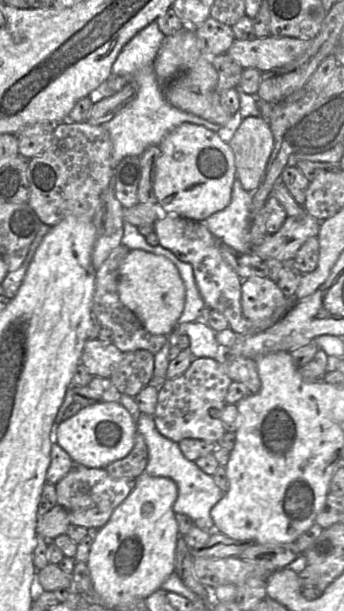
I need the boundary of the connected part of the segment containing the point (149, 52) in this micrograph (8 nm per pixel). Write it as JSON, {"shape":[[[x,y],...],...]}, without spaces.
{"shape":[[[157,20],[139,31],[120,51],[113,66],[113,76],[130,78],[135,85],[133,99],[123,107],[111,120],[101,124],[110,135],[113,151],[111,165],[116,169],[126,156],[140,156],[146,148],[160,145],[162,140],[180,124],[189,122],[202,125],[227,139],[227,128],[215,124],[200,116],[182,111],[172,106],[165,98],[163,88],[157,81],[153,70],[153,61],[160,49],[165,35],[161,32]]]}

